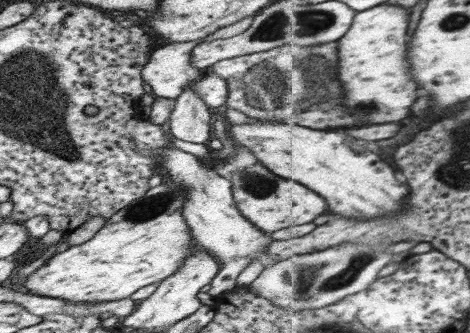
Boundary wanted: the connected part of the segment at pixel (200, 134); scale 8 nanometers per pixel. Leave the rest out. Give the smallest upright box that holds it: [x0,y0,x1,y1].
[168,71,212,143]

